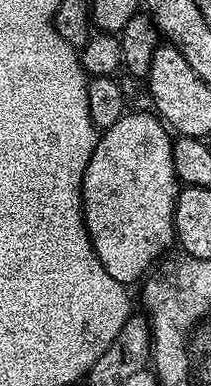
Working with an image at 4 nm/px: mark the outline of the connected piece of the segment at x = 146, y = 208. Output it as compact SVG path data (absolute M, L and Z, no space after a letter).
M125 112L117 124L99 134L99 143L83 177L83 222L105 272L113 280L138 283L170 251L167 249L171 242L173 246L176 241L175 198L181 183L173 168L172 141L168 127L151 112Z

